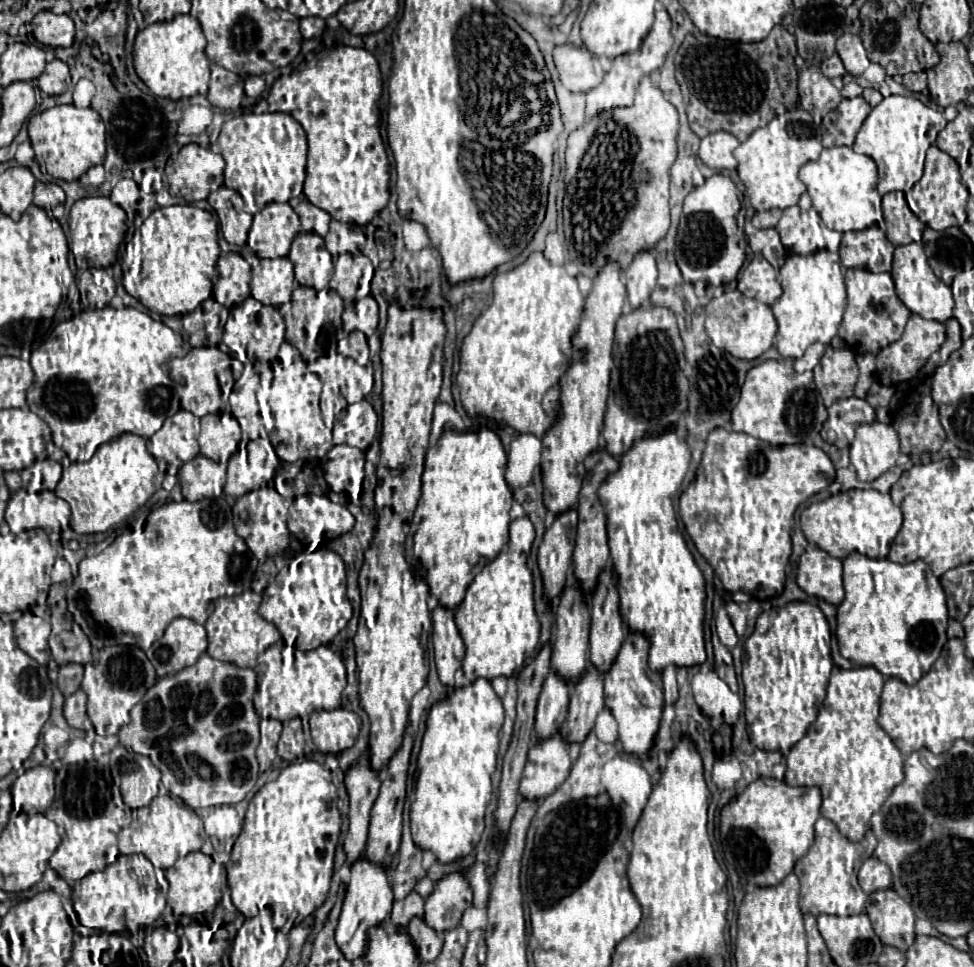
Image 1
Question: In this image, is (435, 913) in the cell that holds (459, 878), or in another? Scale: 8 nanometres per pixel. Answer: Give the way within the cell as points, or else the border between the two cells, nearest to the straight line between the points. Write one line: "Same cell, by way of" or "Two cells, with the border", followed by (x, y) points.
Same cell, by way of (442, 897)

